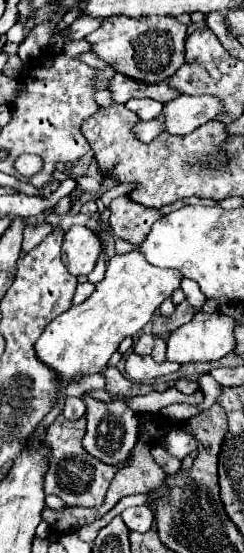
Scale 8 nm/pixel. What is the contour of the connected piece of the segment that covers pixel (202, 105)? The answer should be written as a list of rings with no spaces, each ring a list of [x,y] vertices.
[[[181,96],[165,102],[161,116],[165,118],[165,132],[189,134],[197,126],[211,122],[221,114],[221,102],[211,96]]]

